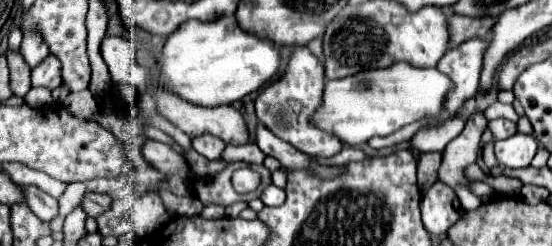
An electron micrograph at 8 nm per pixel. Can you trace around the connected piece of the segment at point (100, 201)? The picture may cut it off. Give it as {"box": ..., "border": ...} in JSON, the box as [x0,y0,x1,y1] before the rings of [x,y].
{"box":[82,193,112,217],"border":[[[88,193],[82,199],[82,207],[90,217],[98,217],[106,213],[112,207],[112,197],[110,195],[98,195],[98,193]]]}

